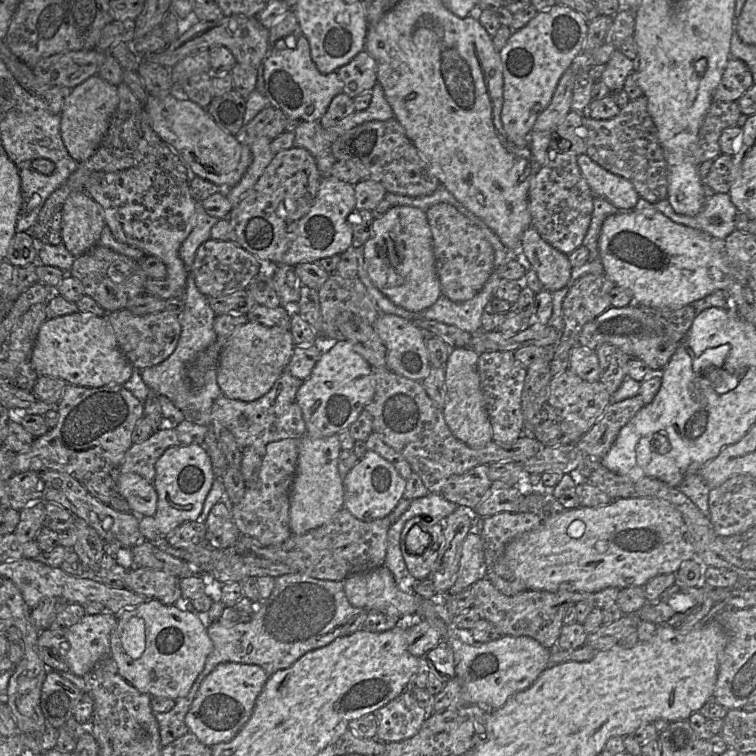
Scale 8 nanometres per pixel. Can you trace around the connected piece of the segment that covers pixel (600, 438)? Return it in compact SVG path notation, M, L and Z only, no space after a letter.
M640 394L617 403L610 403L598 422L576 445L590 458L600 461L613 446L620 430L644 406Z

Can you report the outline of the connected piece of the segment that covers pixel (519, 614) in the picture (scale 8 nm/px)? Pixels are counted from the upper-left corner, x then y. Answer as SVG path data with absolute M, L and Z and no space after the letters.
M487 578L478 580L473 585L474 603L481 616L491 622L502 634L502 636L529 636L537 640L548 649L557 647L557 641L561 633L564 615L567 609L584 601L593 608L604 609L616 603L620 589L607 587L597 592L568 591L559 589L557 591L525 590L516 595L508 596L500 592Z

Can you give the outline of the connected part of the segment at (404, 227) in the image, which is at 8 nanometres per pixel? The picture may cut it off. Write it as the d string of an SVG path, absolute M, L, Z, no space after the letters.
M393 206L381 218L373 220L371 234L363 248L369 278L394 304L408 311L417 312L429 308L441 296L432 232L425 211L412 206Z

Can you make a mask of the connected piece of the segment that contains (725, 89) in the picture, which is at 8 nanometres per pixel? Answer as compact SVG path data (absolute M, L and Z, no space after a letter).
M730 58L722 79L714 91L713 100L737 102L753 84L752 73L746 63Z

